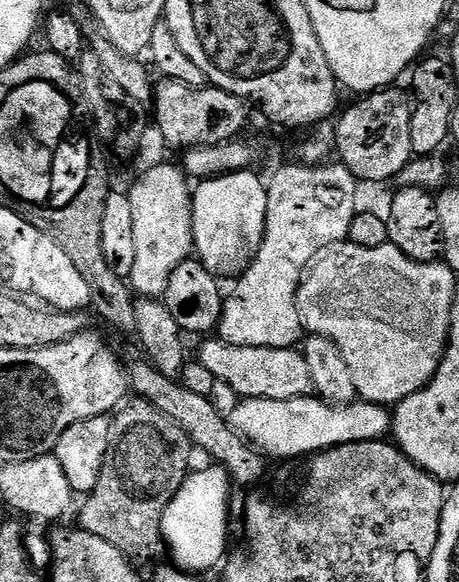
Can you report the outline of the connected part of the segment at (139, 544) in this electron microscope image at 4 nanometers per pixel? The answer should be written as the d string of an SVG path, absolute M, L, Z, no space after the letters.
M143 400L130 402L112 418L110 444L106 448L102 472L91 494L83 499L84 507L80 510L78 526L79 529L100 536L102 540L112 544L129 562L140 564L139 562L148 562L151 558L158 557L160 550L162 554L165 549L160 521L170 500L174 500L178 488L190 473L188 465L192 462L194 447L179 424L162 412L158 412L158 408Z

